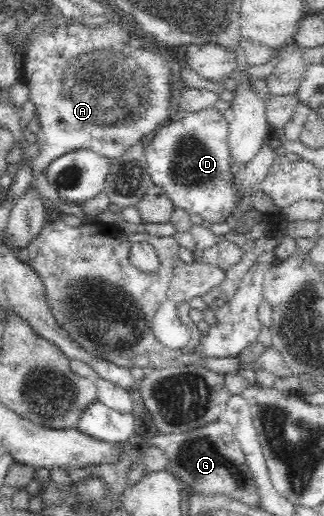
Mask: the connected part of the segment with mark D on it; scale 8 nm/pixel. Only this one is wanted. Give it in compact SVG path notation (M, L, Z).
M214 106L192 113L185 112L154 132L144 145L146 161L154 184L159 185L176 207L182 207L189 214L202 217L204 223L227 221L234 203L238 201L238 190L234 188L234 169L229 153L229 123Z

